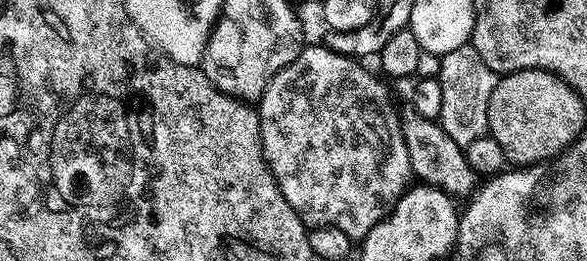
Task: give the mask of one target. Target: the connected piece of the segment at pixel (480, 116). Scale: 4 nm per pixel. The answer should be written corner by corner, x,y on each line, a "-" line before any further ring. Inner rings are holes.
472,44
457,48
440,57
437,79
443,89
442,111
437,121
452,138
468,140
482,137
487,131
487,104
497,87
498,75
487,68

